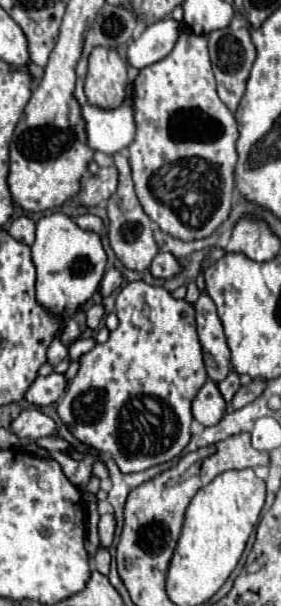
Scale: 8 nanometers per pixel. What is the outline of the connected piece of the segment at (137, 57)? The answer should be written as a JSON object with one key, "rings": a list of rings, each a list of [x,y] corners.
{"rings":[[[159,19],[157,23],[149,25],[139,39],[135,39],[127,47],[127,61],[135,69],[143,69],[147,65],[157,63],[173,49],[179,37],[181,23],[175,19]]]}

